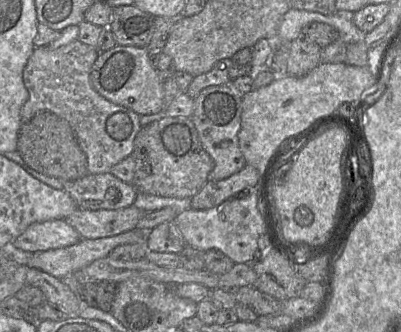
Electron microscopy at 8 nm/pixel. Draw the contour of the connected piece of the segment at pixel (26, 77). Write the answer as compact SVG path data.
M77 39L57 49L35 47L22 75L29 96L20 110L21 124L44 110L67 120L87 157L89 174L110 173L114 165L130 156L135 137L142 127L137 113L106 100L93 89L90 73L99 54L98 48Z

